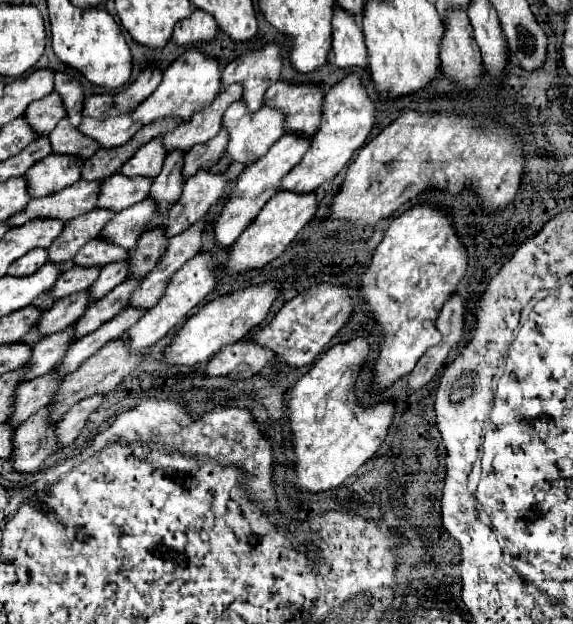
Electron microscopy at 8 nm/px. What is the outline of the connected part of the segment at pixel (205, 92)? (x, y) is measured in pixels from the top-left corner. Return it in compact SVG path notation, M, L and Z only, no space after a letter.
M187 50L163 72L163 80L157 86L157 90L147 98L147 102L143 102L141 106L137 106L137 110L133 110L131 118L133 122L139 122L143 126L157 122L161 118L167 118L167 116L175 116L181 122L189 122L191 116L203 110L205 106L209 106L219 92L221 92L219 60L209 58L197 50Z

